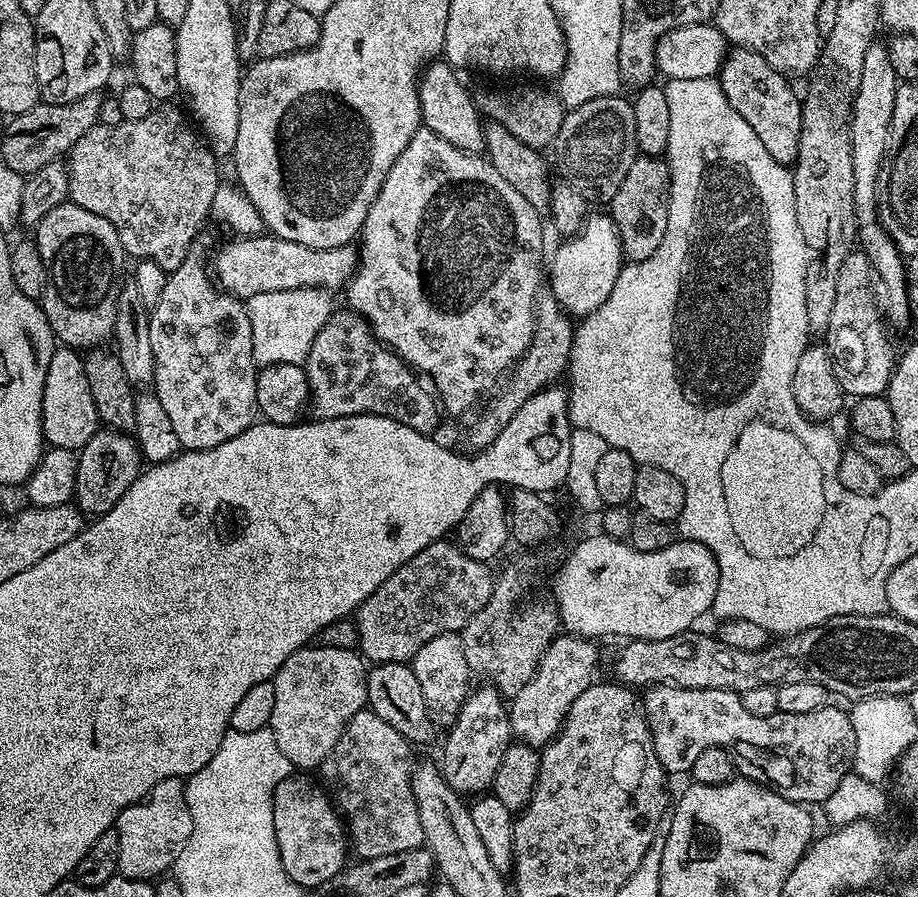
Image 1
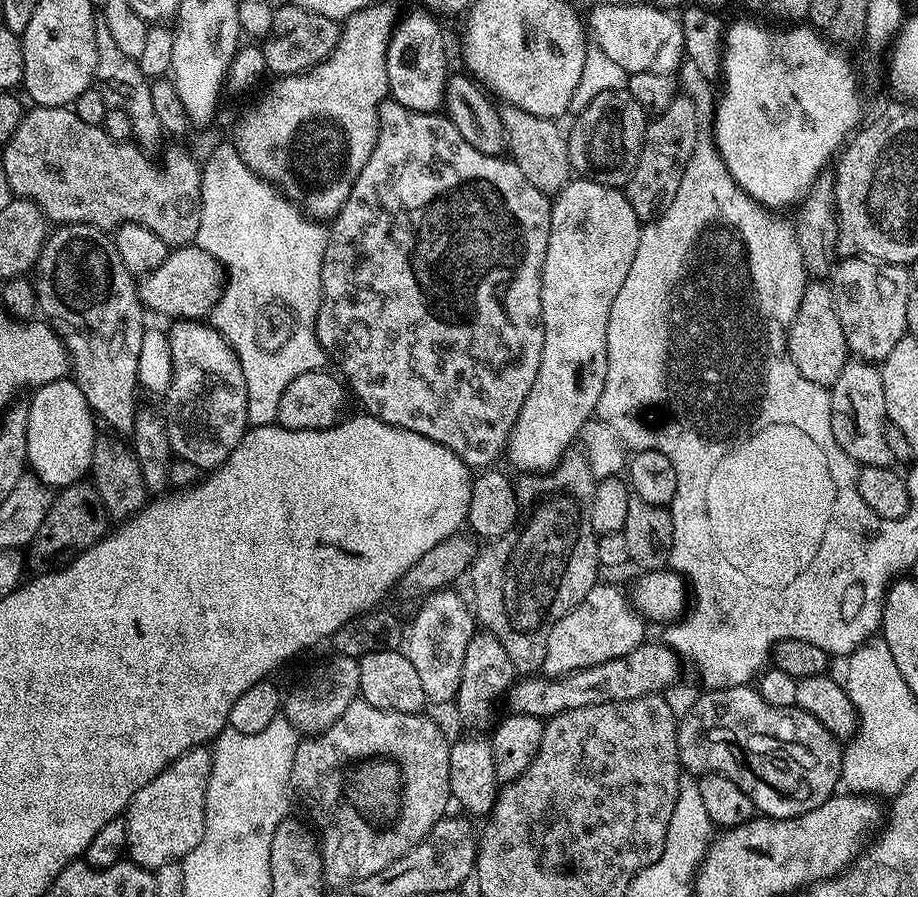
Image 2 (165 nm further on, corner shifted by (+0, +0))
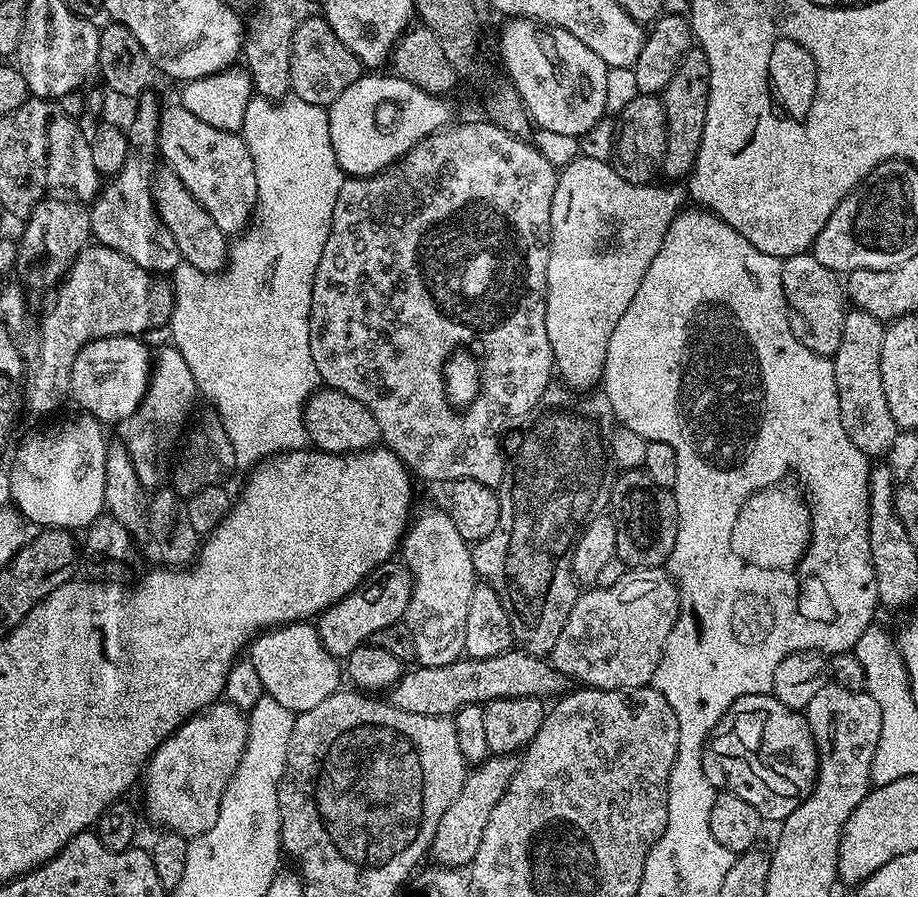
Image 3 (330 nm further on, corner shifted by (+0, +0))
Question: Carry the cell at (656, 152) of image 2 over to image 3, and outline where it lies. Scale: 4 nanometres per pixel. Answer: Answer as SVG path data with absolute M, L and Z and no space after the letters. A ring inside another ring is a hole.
M694 46L678 62L678 70L674 70L674 78L666 86L662 94L664 113L666 114L666 152L662 165L663 175L668 175L672 182L680 182L691 173L693 165L696 164L696 155L702 142L702 130L706 126L706 106L710 94L710 62L706 58L703 48Z

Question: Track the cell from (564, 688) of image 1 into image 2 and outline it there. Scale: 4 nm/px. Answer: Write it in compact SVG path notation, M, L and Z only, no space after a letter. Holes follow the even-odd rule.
M598 582L592 587L590 594L586 594L586 598L582 598L582 602L578 602L578 606L571 608L550 630L550 634L546 638L543 675L565 676L567 672L577 672L586 666L598 666L598 662L606 662L610 658L622 658L622 654L630 654L630 650L645 643L644 627L646 627L646 621L636 611L629 593L625 589L623 592L616 584Z

